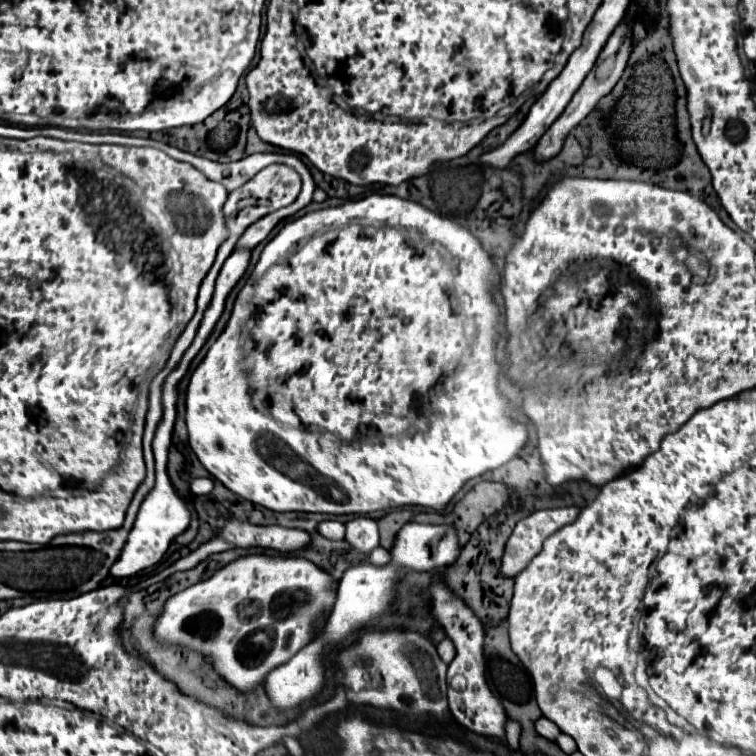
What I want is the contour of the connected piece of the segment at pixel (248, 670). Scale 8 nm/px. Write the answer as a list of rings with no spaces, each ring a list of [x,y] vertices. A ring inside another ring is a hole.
[[[245,556],[245,558],[237,558],[235,562],[227,564],[227,566],[221,568],[221,570],[217,570],[211,578],[207,578],[207,580],[203,580],[203,582],[199,582],[199,584],[195,584],[195,586],[183,590],[183,592],[179,592],[179,594],[175,594],[175,596],[171,596],[171,598],[167,600],[167,604],[165,604],[163,614],[161,614],[161,616],[157,618],[157,622],[155,622],[155,634],[157,634],[159,640],[163,640],[163,642],[181,644],[181,646],[191,648],[193,652],[203,654],[207,660],[213,662],[213,668],[215,668],[231,686],[235,686],[235,688],[241,690],[241,692],[247,692],[247,690],[253,690],[273,668],[277,668],[277,666],[281,666],[281,664],[285,664],[287,660],[291,660],[291,658],[311,640],[313,630],[315,630],[313,622],[315,622],[319,616],[327,614],[327,612],[333,608],[335,598],[337,598],[337,584],[333,582],[333,578],[331,578],[329,574],[325,574],[323,570],[319,570],[315,564],[311,564],[311,562],[303,560],[303,558]]]

